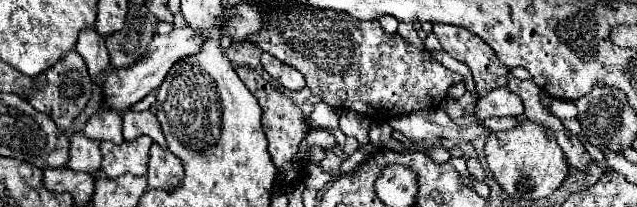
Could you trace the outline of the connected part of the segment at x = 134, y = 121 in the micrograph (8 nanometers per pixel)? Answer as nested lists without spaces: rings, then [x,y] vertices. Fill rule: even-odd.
[[[125,111],[123,113],[123,137],[125,141],[133,141],[139,135],[151,137],[159,147],[167,147],[161,125],[151,111]]]

